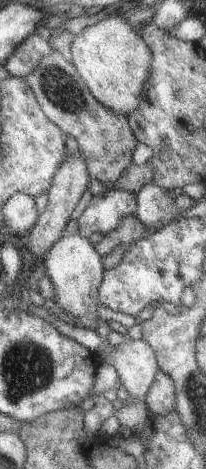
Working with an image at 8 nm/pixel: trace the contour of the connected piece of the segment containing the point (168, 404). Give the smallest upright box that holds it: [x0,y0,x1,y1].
[143,371,176,417]

